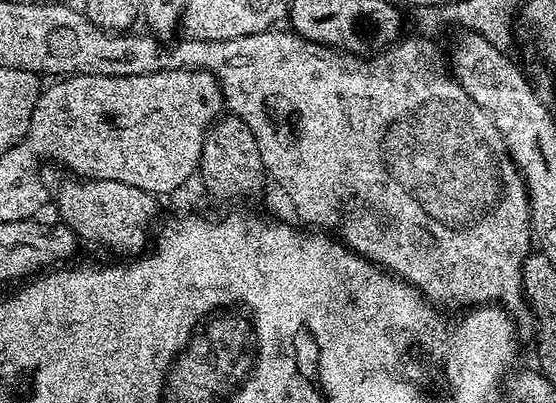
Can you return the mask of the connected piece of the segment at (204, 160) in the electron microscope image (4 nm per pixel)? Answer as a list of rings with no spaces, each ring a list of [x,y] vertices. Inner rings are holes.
[[[230,113],[221,116],[212,124],[202,143],[198,177],[204,180],[205,191],[213,193],[216,197],[252,197],[263,187],[264,181],[266,182],[266,174],[262,163],[262,155],[258,151],[254,131],[250,131],[250,127],[246,127],[246,123],[242,123],[242,119],[238,119]]]

